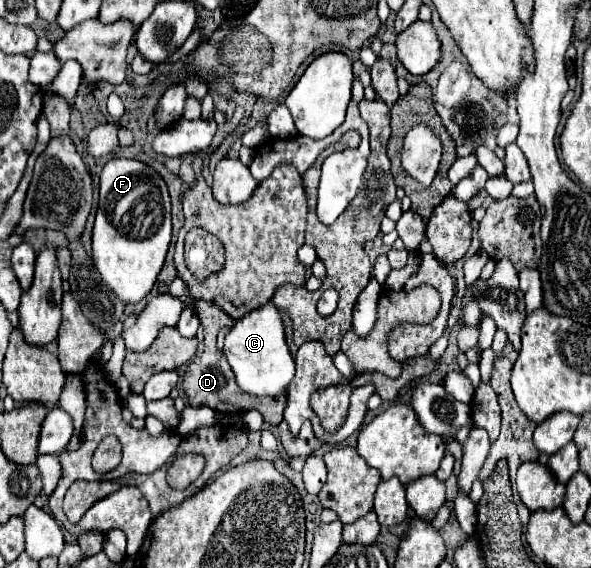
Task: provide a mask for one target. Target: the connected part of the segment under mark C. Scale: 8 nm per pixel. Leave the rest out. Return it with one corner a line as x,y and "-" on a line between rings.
273,301
251,311
233,325
233,329
225,337
223,353
237,377
239,387
251,395
275,397
279,393
285,393
295,375
295,361
285,341
283,319

